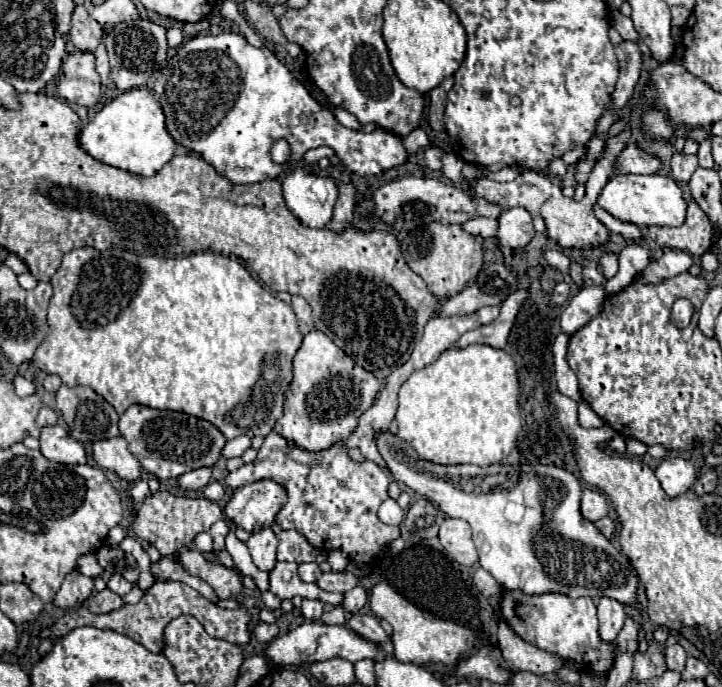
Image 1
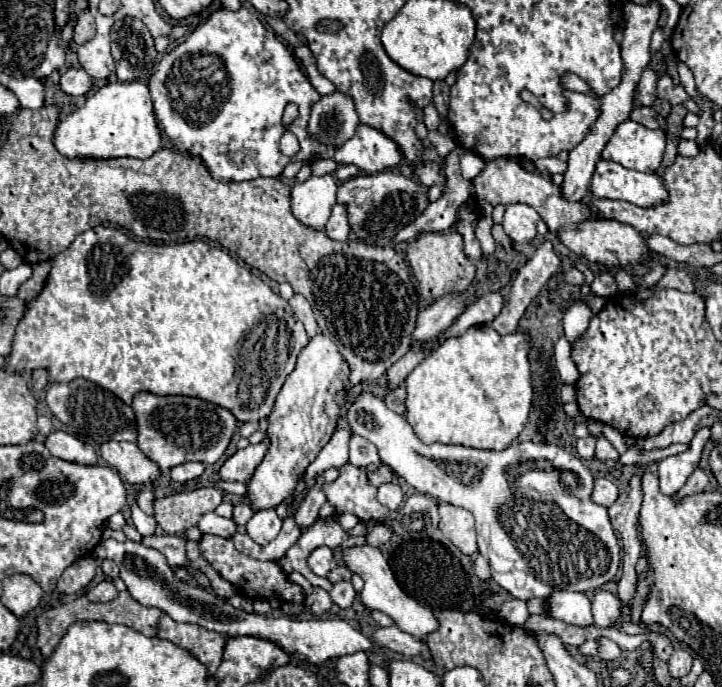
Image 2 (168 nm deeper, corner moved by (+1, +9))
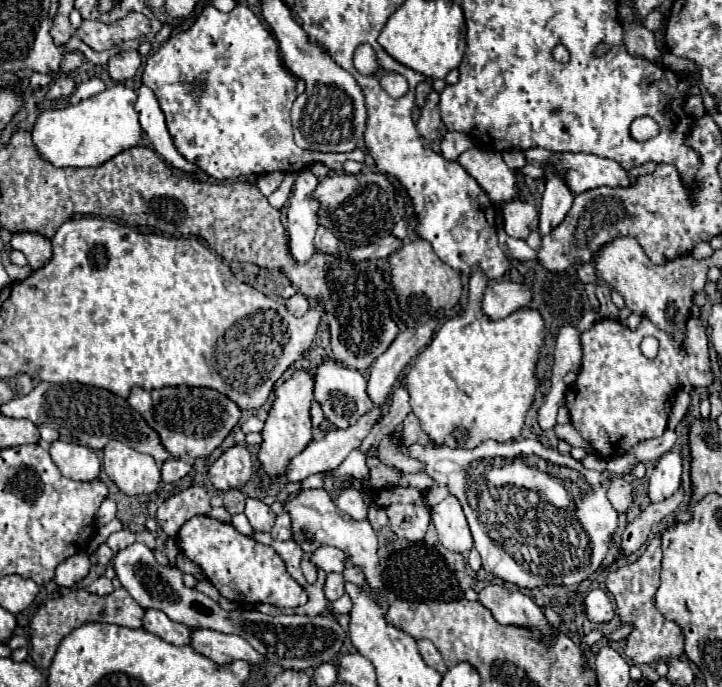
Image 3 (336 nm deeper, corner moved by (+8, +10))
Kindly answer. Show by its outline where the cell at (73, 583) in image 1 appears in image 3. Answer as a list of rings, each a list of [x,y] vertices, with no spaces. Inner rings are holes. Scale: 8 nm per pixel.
[[[75,554],[75,556],[69,556],[65,562],[61,562],[55,570],[55,582],[57,586],[67,586],[71,588],[73,584],[77,584],[79,580],[83,580],[87,574],[89,574],[89,568],[91,568],[91,562],[89,562],[89,556],[87,554]]]

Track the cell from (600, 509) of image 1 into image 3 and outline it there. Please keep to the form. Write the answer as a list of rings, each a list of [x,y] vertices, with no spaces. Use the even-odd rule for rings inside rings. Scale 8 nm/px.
[[[611,478],[611,486],[609,486],[607,496],[617,512],[627,512],[629,506],[635,502],[635,494],[637,494],[637,486],[633,480]]]

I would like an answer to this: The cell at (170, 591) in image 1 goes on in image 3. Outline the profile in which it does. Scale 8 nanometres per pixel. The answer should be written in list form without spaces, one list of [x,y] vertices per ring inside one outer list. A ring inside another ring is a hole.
[[[125,588],[113,590],[107,596],[95,596],[87,590],[75,590],[67,596],[49,600],[47,604],[43,604],[37,614],[31,618],[29,624],[29,632],[31,632],[31,658],[33,664],[39,670],[47,670],[51,666],[51,660],[57,652],[57,646],[61,644],[61,640],[73,632],[75,628],[79,628],[81,624],[89,624],[89,622],[105,622],[105,624],[117,624],[117,626],[127,626],[127,628],[141,628],[145,610],[129,596],[129,592]]]

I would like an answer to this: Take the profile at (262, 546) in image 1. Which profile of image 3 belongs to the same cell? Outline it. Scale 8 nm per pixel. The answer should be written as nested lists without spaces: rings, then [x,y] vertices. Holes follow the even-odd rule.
[[[247,498],[245,516],[249,518],[253,530],[259,530],[259,532],[269,532],[275,524],[273,510],[265,502],[261,502],[259,498]]]

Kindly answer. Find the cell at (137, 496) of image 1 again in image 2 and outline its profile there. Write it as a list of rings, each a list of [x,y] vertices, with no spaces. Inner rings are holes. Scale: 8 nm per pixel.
[[[136,501],[132,503],[132,521],[134,521],[136,529],[138,529],[144,537],[148,537],[148,535],[154,535],[154,533],[156,533],[158,523],[156,523],[150,515],[146,515],[142,509],[138,509]]]

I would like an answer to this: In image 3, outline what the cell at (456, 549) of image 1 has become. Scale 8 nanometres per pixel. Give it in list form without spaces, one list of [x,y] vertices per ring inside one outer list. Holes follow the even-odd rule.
[[[447,496],[441,504],[433,506],[431,508],[431,520],[437,528],[439,542],[447,550],[467,554],[473,548],[469,524],[467,524],[463,508],[455,496]]]

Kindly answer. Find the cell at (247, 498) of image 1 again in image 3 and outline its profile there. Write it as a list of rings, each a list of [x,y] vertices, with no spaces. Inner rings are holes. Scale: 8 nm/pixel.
[[[309,370],[295,372],[291,378],[281,382],[275,390],[275,402],[271,406],[269,418],[263,428],[263,444],[259,450],[259,460],[263,464],[263,472],[267,476],[281,476],[289,464],[289,460],[299,454],[313,436],[309,408],[313,402],[313,374]]]

